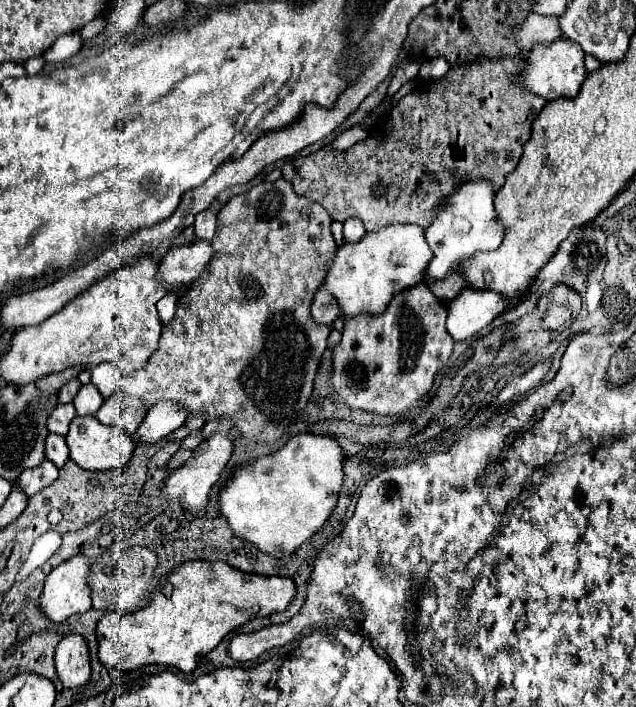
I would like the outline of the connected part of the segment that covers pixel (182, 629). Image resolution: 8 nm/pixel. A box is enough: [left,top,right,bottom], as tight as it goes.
[97,561,295,673]

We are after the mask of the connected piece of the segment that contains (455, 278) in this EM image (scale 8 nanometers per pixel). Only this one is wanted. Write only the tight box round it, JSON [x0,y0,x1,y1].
[425,273,465,301]

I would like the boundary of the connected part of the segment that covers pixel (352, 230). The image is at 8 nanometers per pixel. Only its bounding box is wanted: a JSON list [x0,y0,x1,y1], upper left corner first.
[343,219,365,243]

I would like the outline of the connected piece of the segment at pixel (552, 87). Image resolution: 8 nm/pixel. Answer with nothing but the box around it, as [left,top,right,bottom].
[521,39,587,101]

